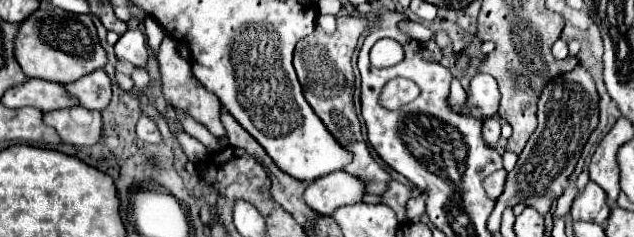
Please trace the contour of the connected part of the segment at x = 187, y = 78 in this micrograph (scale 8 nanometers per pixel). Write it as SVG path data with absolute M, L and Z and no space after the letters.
M165 36L163 42L161 42L161 48L159 48L159 54L157 54L157 60L159 60L159 68L161 68L161 82L163 82L163 96L167 100L169 106L173 106L175 110L179 112L185 112L189 114L191 118L195 118L199 124L203 124L213 136L223 136L225 134L225 128L219 120L219 112L221 112L221 102L217 96L209 94L209 90L205 90L195 78L193 78L193 72L191 72L191 64L181 58L177 54L177 42L171 38L171 36Z

